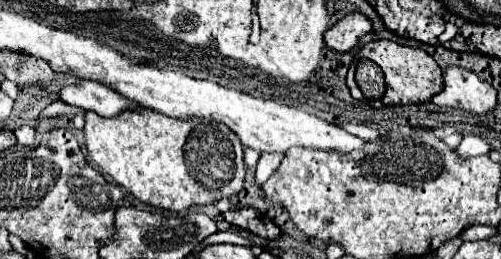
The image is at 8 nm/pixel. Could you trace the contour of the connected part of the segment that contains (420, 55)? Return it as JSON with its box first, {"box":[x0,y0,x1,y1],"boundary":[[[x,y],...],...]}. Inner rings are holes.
{"box":[357,41,443,105],"boundary":[[[369,41],[359,53],[357,59],[375,61],[385,75],[385,105],[405,105],[405,103],[425,103],[435,93],[443,89],[443,71],[435,59],[423,49],[399,45],[395,41]]]}

